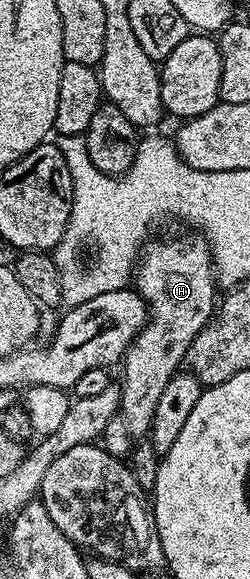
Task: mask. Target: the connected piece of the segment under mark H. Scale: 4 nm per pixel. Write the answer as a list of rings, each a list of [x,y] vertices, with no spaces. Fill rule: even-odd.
[[[189,234],[193,236],[169,236],[166,240],[150,239],[145,247],[141,250],[139,263],[135,269],[135,290],[144,298],[149,310],[149,319],[146,320],[143,330],[139,335],[129,343],[129,349],[125,351],[123,357],[123,365],[125,369],[121,372],[121,381],[119,387],[121,390],[121,410],[119,415],[123,418],[123,422],[127,422],[127,430],[134,438],[148,437],[151,426],[155,422],[155,410],[159,403],[159,397],[163,394],[163,389],[166,388],[167,382],[171,382],[171,378],[182,367],[187,350],[191,346],[191,342],[200,332],[205,329],[206,324],[213,319],[215,315],[215,301],[218,299],[219,285],[215,279],[215,269],[213,267],[213,252],[209,248],[209,242],[201,234]]]

